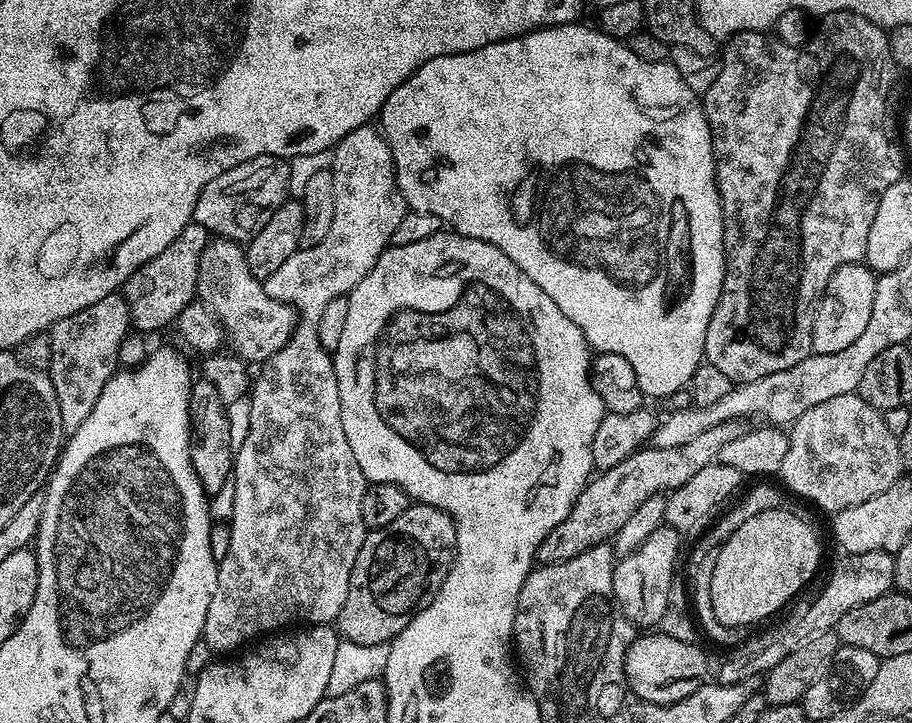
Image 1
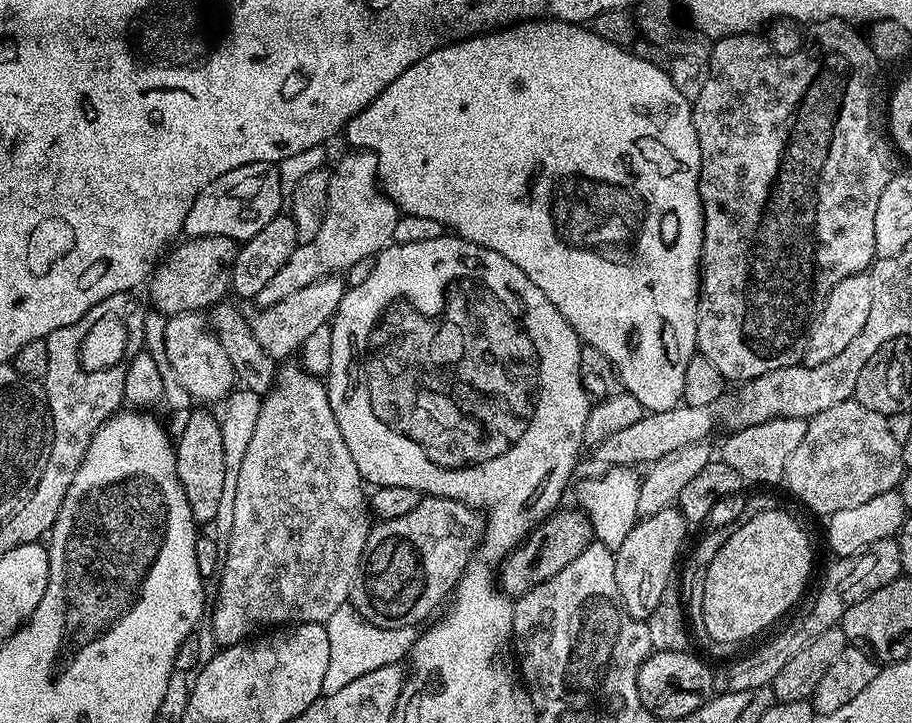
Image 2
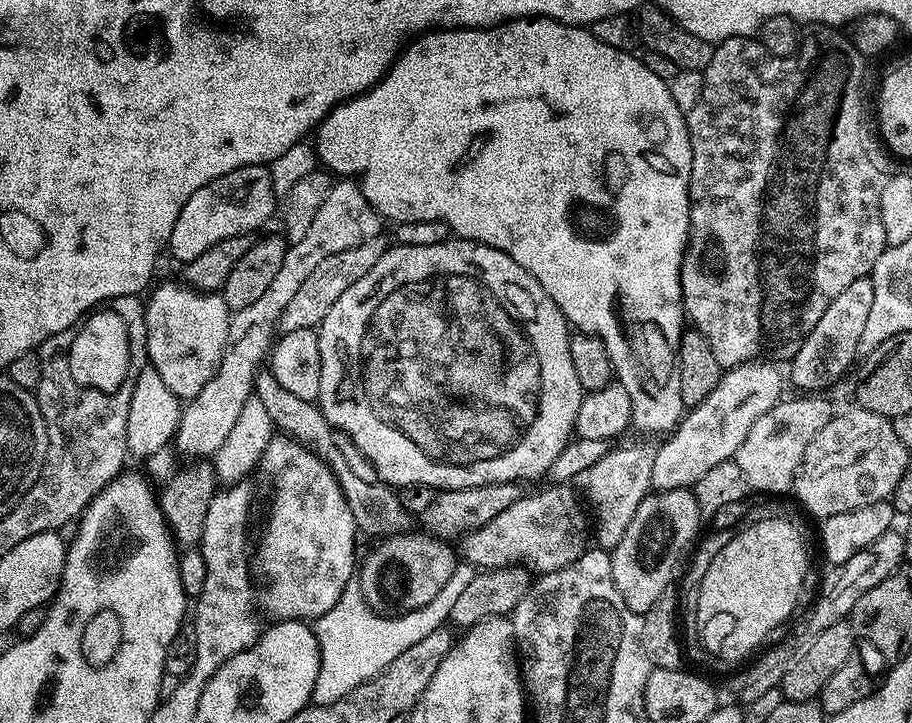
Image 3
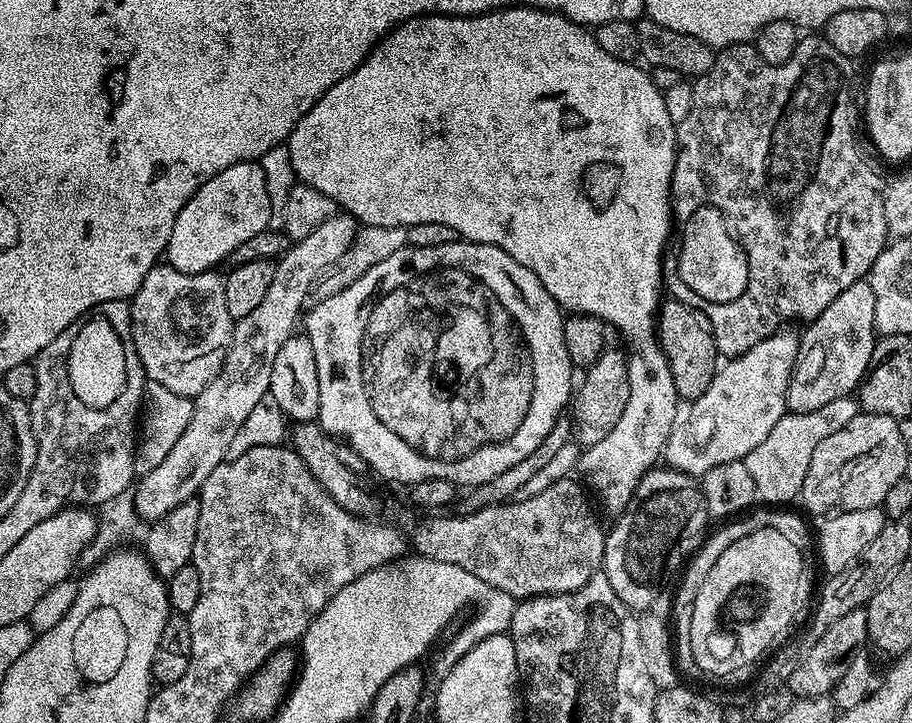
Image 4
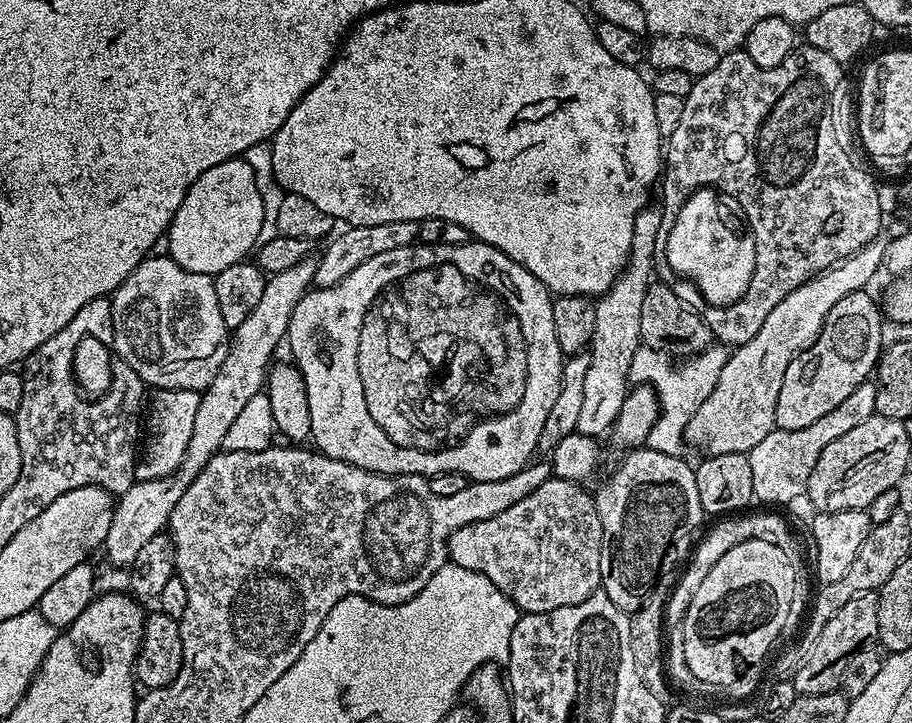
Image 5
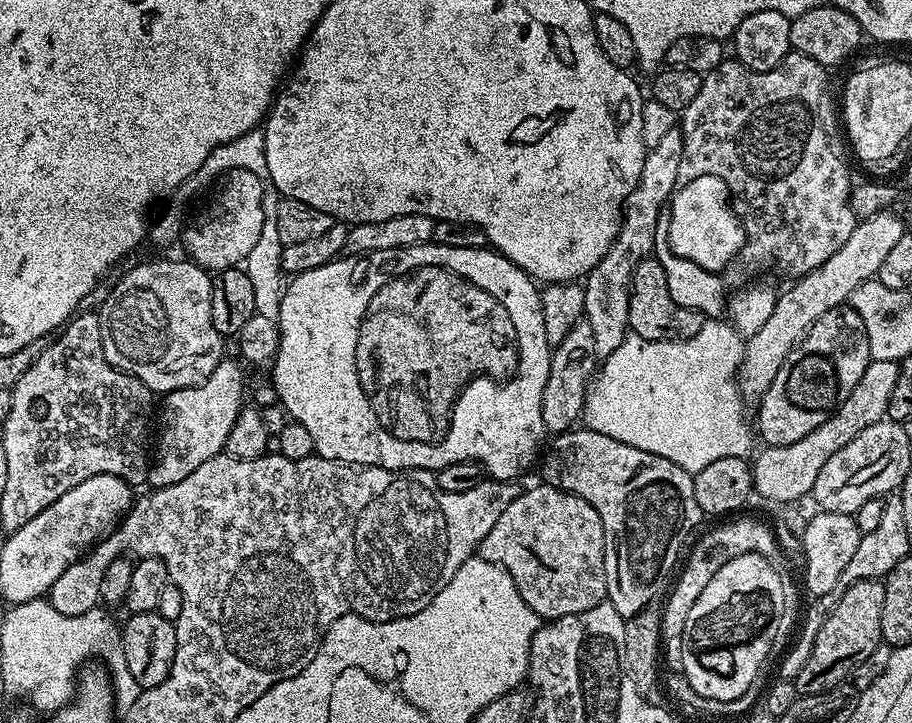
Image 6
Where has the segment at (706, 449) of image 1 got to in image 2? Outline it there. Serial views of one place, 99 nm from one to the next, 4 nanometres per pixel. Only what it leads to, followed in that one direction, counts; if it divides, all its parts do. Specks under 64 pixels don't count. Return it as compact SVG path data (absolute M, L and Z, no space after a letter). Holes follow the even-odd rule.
M583 510L576 512L557 511L548 517L543 524L528 533L523 544L519 544L504 563L498 568L498 584L505 596L519 598L525 596L534 586L546 582L546 578L554 578L562 566L570 566L586 546L594 542L592 523Z

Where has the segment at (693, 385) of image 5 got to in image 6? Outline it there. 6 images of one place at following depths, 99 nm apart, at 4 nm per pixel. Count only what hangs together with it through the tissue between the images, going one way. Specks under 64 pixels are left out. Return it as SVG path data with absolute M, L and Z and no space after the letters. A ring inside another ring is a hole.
M720 318L705 319L702 330L698 330L698 334L694 334L688 340L647 340L635 334L627 336L622 342L622 346L618 346L618 350L610 353L603 363L599 365L592 389L589 391L589 397L584 401L583 423L587 427L594 429L598 434L606 434L626 446L634 446L635 448L658 454L662 458L682 466L682 470L693 474L698 470L702 470L702 466L710 466L710 462L718 462L718 458L730 458L731 456L747 457L749 455L748 451L752 448L754 432L750 427L749 421L748 424L744 421L744 403L746 403L746 400L741 393L738 383L738 373L741 364L744 362L746 344L731 323L724 321L723 324L722 321L723 319Z

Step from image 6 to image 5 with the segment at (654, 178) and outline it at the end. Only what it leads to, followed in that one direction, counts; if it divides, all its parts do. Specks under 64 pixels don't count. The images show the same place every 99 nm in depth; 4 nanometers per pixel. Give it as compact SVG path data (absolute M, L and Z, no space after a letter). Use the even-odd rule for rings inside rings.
M655 206L640 211L636 219L632 252L628 255L628 263L625 264L623 272L620 273L611 290L596 300L598 319L594 321L594 338L588 352L590 370L586 370L582 410L576 427L576 431L584 436L600 438L603 432L611 433L622 410L622 402L630 391L628 378L630 362L637 350L642 347L640 339L642 298L646 298L646 290L650 283L648 275L652 272L652 260L654 264L657 259L656 239L662 235L665 224L666 216L664 220L663 214Z

